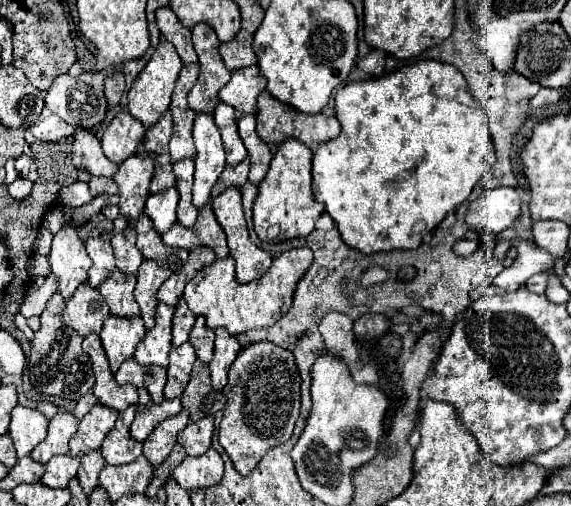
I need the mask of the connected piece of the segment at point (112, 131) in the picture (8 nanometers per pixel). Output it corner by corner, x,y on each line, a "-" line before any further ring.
128,111
118,113
102,135
104,155
120,165
124,159
136,153
136,147
142,141
144,133
144,125
138,123

